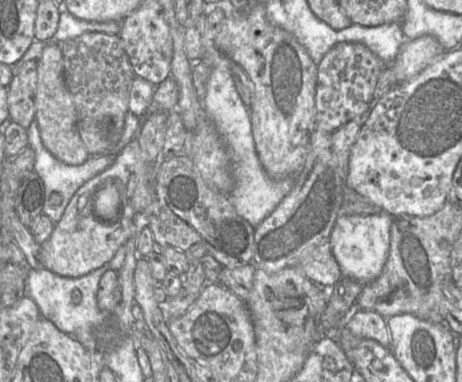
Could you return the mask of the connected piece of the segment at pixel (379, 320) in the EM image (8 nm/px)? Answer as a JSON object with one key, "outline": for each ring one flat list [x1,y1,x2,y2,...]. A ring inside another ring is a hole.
{"outline":[[357,310,348,318,345,327,357,338,373,339,391,348,387,320,377,312]]}

